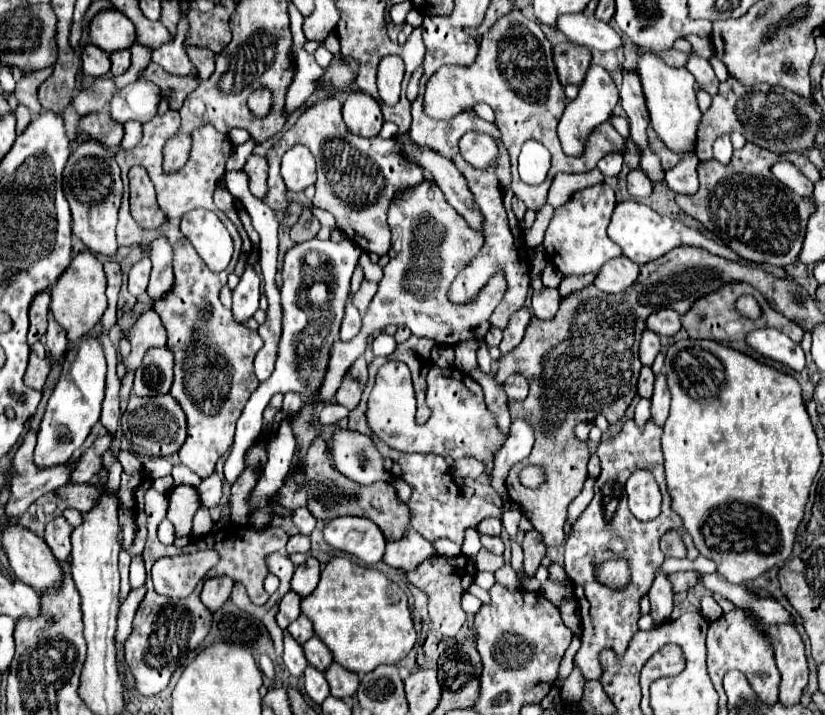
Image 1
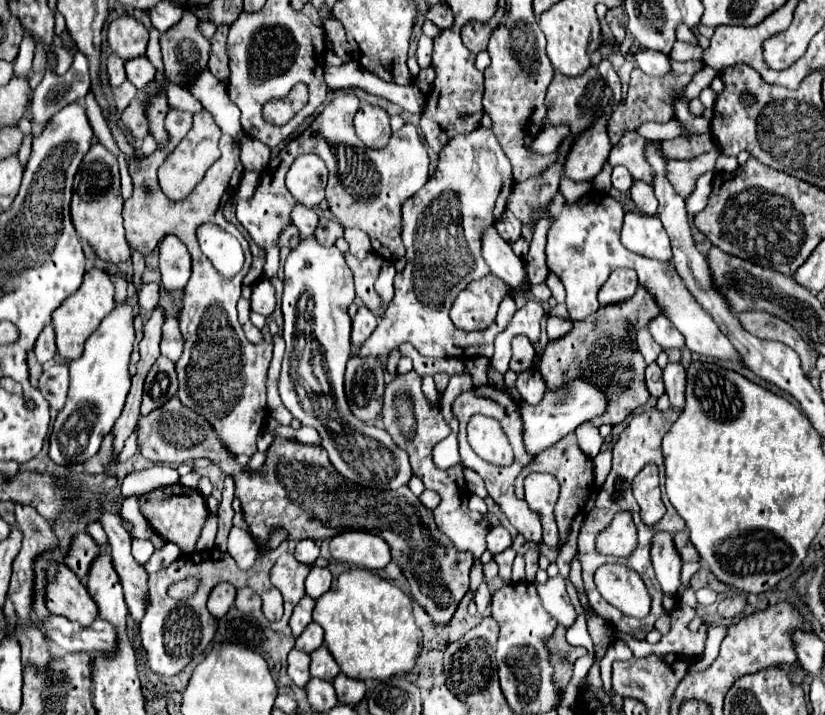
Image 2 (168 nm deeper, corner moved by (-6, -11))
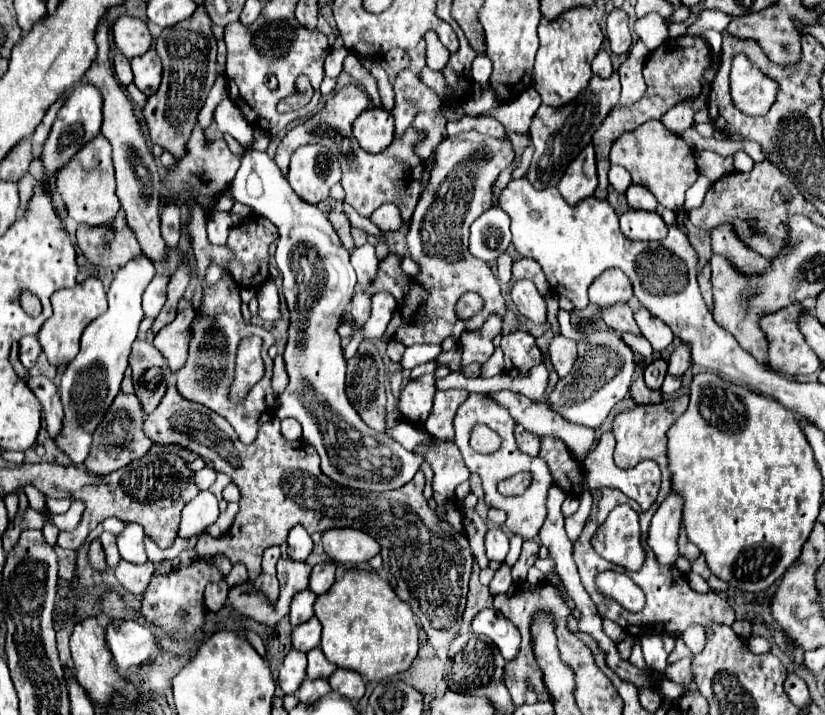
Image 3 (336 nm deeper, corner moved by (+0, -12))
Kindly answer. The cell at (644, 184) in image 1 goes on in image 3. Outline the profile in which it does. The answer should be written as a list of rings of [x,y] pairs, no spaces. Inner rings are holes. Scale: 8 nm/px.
[[[630,184],[630,188],[626,190],[626,198],[630,208],[642,208],[642,210],[650,210],[654,212],[658,208],[658,202],[654,198],[654,194],[640,184]]]

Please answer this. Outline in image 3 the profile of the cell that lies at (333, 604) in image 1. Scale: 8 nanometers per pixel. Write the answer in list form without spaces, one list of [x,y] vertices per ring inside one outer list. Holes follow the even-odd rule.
[[[350,570],[344,574],[342,580],[334,582],[330,592],[318,596],[316,604],[316,618],[322,624],[322,650],[326,658],[336,664],[338,668],[348,668],[364,678],[378,682],[388,676],[400,674],[410,668],[412,660],[418,654],[418,626],[416,618],[410,612],[410,606],[402,602],[396,592],[390,588],[388,580],[378,576],[376,570]]]

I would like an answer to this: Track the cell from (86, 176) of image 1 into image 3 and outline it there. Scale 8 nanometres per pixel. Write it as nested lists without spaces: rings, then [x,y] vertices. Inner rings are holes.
[[[98,134],[94,140],[86,142],[80,152],[76,152],[64,168],[56,172],[56,190],[68,206],[70,218],[82,224],[98,226],[114,220],[120,210],[120,202],[116,196],[116,180],[114,180],[114,164],[110,156],[110,142]]]

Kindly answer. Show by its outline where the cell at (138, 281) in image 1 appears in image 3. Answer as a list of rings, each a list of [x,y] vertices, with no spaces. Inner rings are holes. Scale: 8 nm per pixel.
[[[156,274],[152,278],[152,282],[146,286],[144,290],[144,298],[142,298],[142,308],[146,312],[146,316],[156,318],[158,312],[162,310],[164,302],[166,302],[166,284],[168,284],[168,276],[164,274]]]

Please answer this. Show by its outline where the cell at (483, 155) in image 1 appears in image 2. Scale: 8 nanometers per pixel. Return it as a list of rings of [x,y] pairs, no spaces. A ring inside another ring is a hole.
[[[480,127],[474,133],[456,135],[452,143],[448,143],[442,149],[438,167],[430,177],[430,181],[412,199],[404,201],[402,205],[402,243],[406,247],[406,267],[394,277],[394,299],[386,305],[384,315],[380,317],[378,327],[374,329],[374,335],[370,335],[370,339],[358,349],[358,353],[354,353],[354,357],[364,359],[364,357],[380,355],[380,359],[384,359],[392,349],[396,349],[400,343],[406,341],[412,343],[424,357],[456,357],[456,359],[472,359],[478,355],[492,357],[494,337],[506,329],[512,315],[516,313],[514,299],[506,297],[500,303],[498,315],[492,321],[492,325],[486,327],[486,331],[462,331],[454,327],[454,323],[448,317],[448,311],[456,295],[470,281],[490,273],[490,267],[486,265],[480,253],[480,231],[486,225],[494,225],[496,219],[500,219],[502,209],[506,211],[510,193],[512,193],[510,161],[490,129]]]

